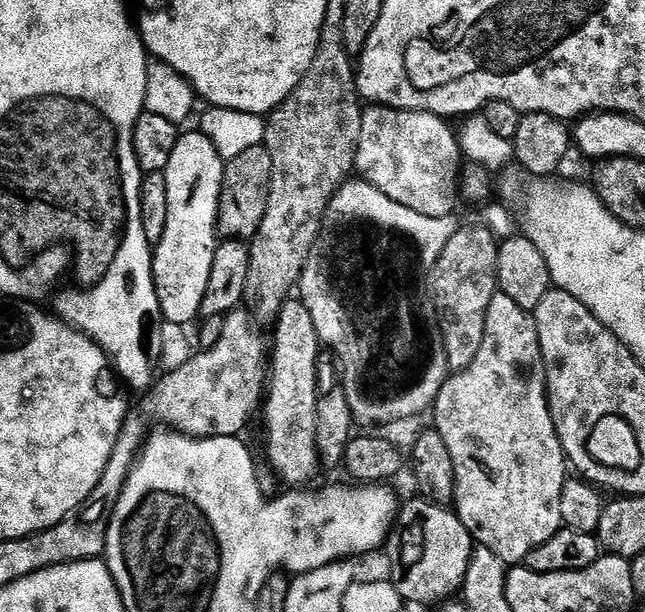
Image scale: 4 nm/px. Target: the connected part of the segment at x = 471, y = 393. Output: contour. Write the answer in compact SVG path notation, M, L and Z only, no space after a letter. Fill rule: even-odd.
M497 291L496 297L490 302L490 310L486 314L486 334L482 338L482 350L478 350L478 355L474 357L474 362L470 362L470 366L466 369L457 371L455 375L449 378L439 393L436 394L436 402L434 405L434 413L436 412L436 424L434 424L434 431L442 438L442 442L446 442L446 450L450 450L450 458L454 462L454 478L456 479L456 503L454 505L455 515L460 517L462 526L466 526L466 530L472 535L473 541L477 545L480 544L485 548L485 553L491 554L495 559L501 560L503 564L509 566L520 566L525 563L527 555L532 551L538 550L544 543L547 543L550 539L554 538L556 532L561 528L560 511L558 505L562 503L562 486L565 480L570 476L570 465L564 454L564 447L560 444L560 439L556 433L556 427L552 421L552 411L548 408L548 390L544 383L544 363L542 362L542 350L540 349L540 343L538 342L538 326L536 325L535 315L526 310L522 310L522 306L518 306L518 302L514 302L511 298L506 298L506 294L502 291Z

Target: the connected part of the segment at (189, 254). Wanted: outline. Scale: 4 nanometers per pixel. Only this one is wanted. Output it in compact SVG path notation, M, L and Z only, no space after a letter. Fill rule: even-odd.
M193 130L193 132L186 131L179 137L177 144L174 146L173 153L170 154L170 160L166 170L162 174L164 184L166 186L166 220L162 230L162 236L159 242L156 242L153 249L152 258L152 272L210 272L212 269L208 268L208 260L218 260L218 256L208 256L208 252L204 252L204 244L208 244L208 232L218 232L216 227L216 218L220 208L221 186L224 184L224 165L226 161L218 154L218 150L214 150L214 142L210 142L210 138L206 138L203 132Z

